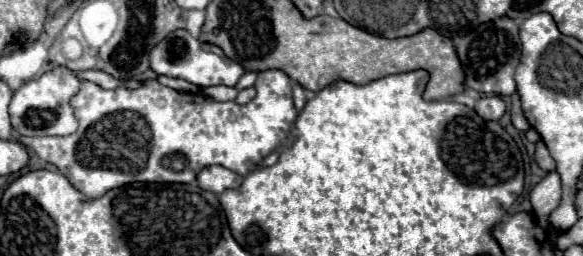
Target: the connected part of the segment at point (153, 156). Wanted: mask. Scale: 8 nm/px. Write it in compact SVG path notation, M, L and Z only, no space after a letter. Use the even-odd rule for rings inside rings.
M281 70L259 72L255 82L255 98L247 104L237 104L235 100L217 102L205 94L177 92L159 84L157 80L147 80L139 90L103 90L91 82L81 82L81 92L73 96L75 116L79 118L79 128L69 136L41 136L41 138L21 138L29 150L37 152L43 160L55 164L63 176L87 198L101 198L105 192L131 184L131 182L181 182L189 184L197 174L213 164L225 166L241 176L261 168L267 154L281 146L287 138L297 110L291 98L293 82Z

